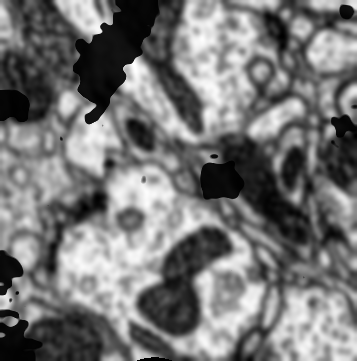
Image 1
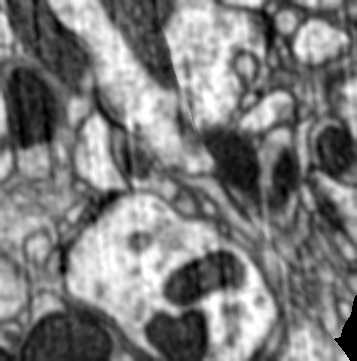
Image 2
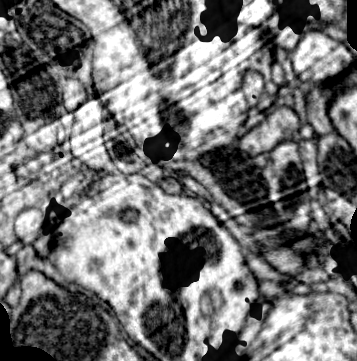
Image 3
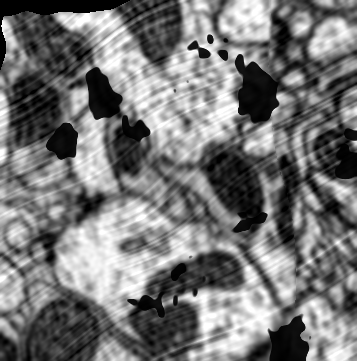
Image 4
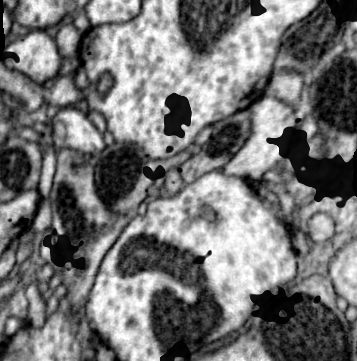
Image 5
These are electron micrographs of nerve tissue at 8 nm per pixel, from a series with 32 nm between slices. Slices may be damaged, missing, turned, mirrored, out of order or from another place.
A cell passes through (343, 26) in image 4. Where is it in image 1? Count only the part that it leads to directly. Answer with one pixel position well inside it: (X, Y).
(334, 52)

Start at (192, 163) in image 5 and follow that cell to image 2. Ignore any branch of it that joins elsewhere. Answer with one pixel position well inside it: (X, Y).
(137, 169)

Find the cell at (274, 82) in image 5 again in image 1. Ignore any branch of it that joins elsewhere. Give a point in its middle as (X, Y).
(70, 100)

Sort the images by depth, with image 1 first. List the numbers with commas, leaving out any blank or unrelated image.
1, 3, 2, 4, 5

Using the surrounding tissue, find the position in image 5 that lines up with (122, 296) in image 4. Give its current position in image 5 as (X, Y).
(229, 286)

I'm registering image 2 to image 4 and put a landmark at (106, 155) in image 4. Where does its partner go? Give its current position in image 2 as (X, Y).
(111, 161)

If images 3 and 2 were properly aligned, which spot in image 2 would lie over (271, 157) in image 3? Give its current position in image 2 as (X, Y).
(266, 139)

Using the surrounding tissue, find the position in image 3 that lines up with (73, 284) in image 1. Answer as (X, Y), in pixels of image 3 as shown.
(75, 260)

